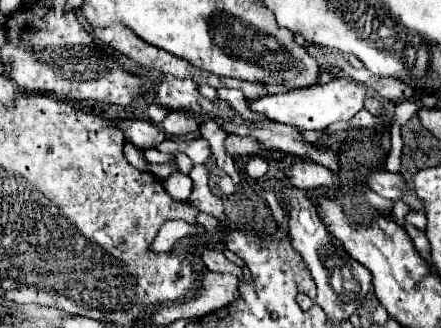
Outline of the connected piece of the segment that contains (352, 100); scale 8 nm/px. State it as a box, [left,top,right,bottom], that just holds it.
[248,78,366,130]

